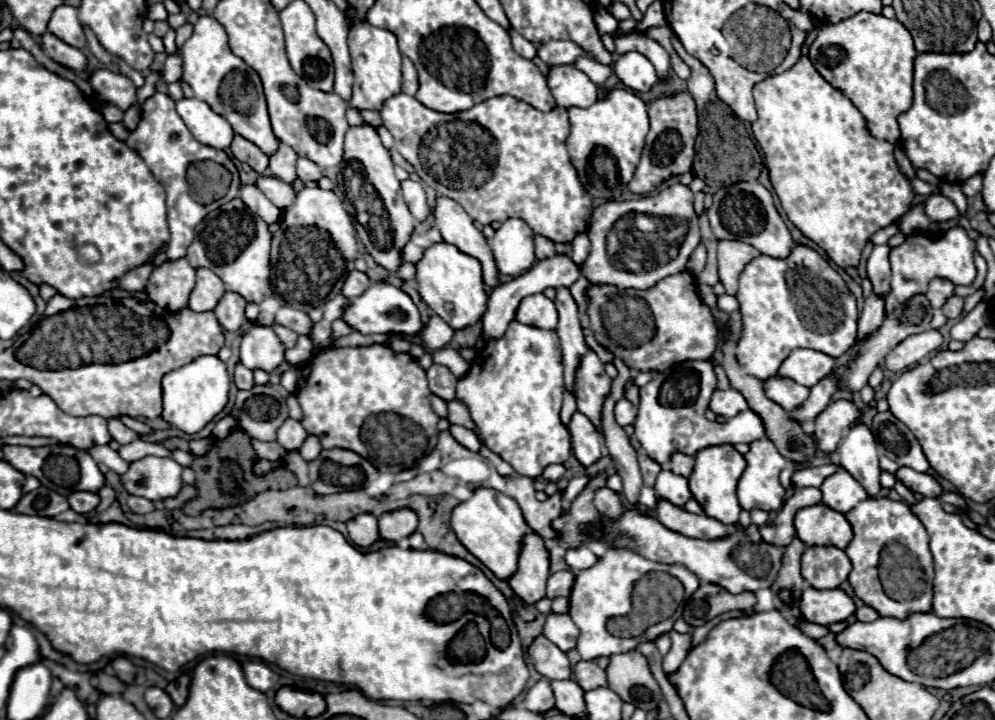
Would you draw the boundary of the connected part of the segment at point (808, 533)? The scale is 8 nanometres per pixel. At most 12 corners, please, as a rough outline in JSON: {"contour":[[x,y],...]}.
{"contour":[[823,502],[801,508],[795,530],[805,546],[847,548],[845,514]]}

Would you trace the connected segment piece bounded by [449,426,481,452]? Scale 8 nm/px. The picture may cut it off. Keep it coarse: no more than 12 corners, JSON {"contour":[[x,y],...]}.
{"contour":[[451,426],[449,432],[471,452],[479,452],[481,442],[473,430]]}

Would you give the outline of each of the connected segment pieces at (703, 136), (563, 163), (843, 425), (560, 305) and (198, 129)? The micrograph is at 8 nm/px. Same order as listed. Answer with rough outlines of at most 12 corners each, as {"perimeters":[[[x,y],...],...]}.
{"perimeters":[[[691,68],[689,94],[699,110],[697,174],[721,188],[757,180],[763,162],[747,128],[715,94],[709,70]],[[401,92],[395,148],[475,222],[571,242],[591,196],[565,108],[447,116]],[[831,402],[815,420],[821,452],[833,454],[859,420],[847,402]],[[559,288],[557,334],[563,348],[565,388],[575,370],[587,344],[579,308],[569,288]],[[197,98],[177,112],[197,142],[227,150],[235,136],[223,116]]]}

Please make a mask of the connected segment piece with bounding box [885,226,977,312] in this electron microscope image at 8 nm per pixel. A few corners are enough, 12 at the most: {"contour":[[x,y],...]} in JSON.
{"contour":[[959,226],[907,236],[889,256],[885,310],[931,278],[971,286],[975,242]]}

